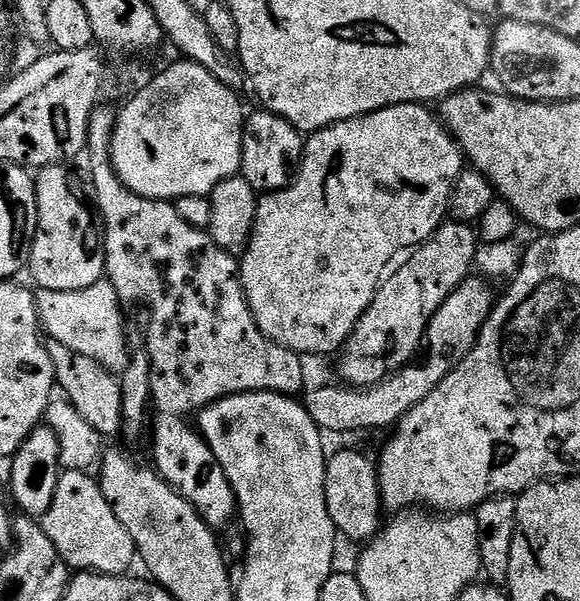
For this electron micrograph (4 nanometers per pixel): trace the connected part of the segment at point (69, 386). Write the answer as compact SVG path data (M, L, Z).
M45 340L47 354L51 354L51 366L55 366L56 387L65 391L64 399L83 418L83 422L95 426L102 438L117 436L121 431L121 381L114 373L107 371L95 358L63 346L63 342Z

